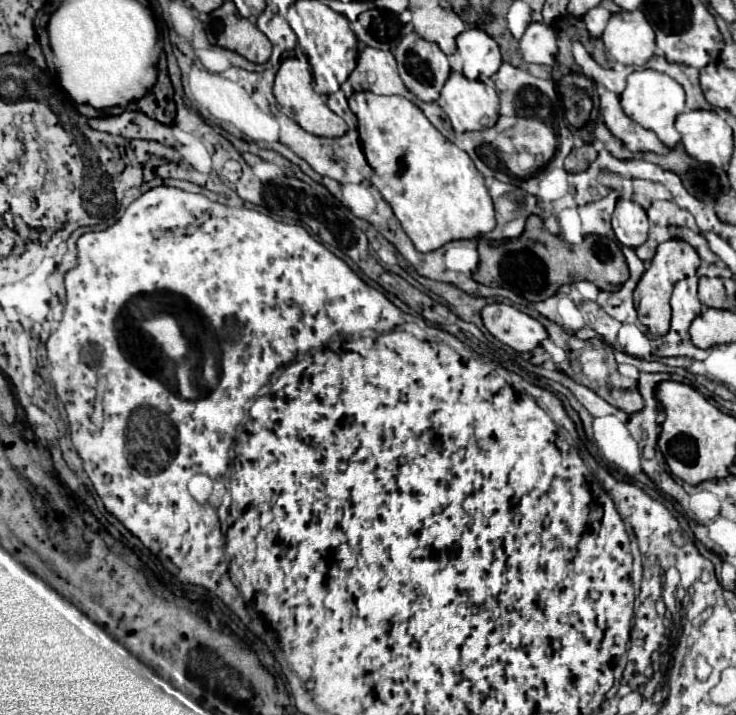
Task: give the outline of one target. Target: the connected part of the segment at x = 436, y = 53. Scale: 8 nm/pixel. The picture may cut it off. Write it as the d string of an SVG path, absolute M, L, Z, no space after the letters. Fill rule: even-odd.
M416 32L404 36L396 50L394 50L394 56L396 56L396 62L398 62L398 72L400 72L400 78L404 80L406 88L422 102L434 102L438 100L440 96L440 90L444 86L444 82L448 80L450 76L450 64L448 64L448 56L434 44L434 42L428 42L424 38L420 38Z

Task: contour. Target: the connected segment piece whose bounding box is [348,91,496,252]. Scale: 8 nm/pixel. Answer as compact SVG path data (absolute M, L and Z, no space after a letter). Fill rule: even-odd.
M370 91L357 92L348 99L351 111L356 115L357 128L362 140L362 150L372 170L382 178L392 194L384 194L400 220L404 232L410 236L418 252L432 252L452 240L478 238L494 230L494 206L484 186L482 174L476 170L470 156L444 138L424 116L424 112L402 96L378 96Z

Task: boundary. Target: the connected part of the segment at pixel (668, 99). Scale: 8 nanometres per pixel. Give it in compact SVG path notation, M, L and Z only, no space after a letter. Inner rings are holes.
M636 70L628 76L628 84L626 90L620 94L620 102L624 114L628 114L646 130L652 130L668 150L672 150L680 142L680 134L674 128L674 120L678 114L686 110L686 106L684 106L684 88L674 78L658 70Z

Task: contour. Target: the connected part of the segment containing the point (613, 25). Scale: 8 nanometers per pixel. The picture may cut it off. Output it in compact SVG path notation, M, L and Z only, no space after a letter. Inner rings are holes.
M640 10L612 14L602 40L608 58L620 64L644 66L656 50L654 30Z

